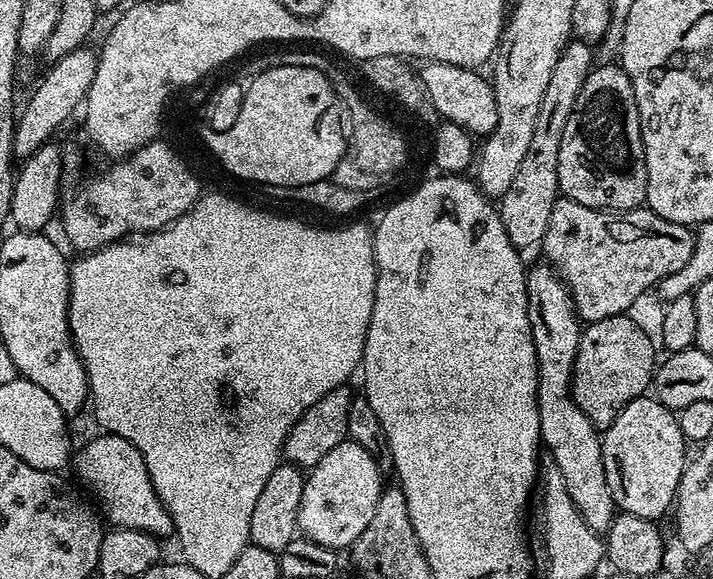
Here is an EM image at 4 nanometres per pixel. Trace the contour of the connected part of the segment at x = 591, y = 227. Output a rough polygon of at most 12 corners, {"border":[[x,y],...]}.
{"border":[[557,199],[543,259],[577,316],[625,315],[694,254],[647,206]]}

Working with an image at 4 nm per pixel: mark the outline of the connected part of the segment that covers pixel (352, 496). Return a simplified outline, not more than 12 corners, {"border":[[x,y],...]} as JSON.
{"border":[[349,439],[305,475],[299,531],[351,549],[370,526],[380,468]]}

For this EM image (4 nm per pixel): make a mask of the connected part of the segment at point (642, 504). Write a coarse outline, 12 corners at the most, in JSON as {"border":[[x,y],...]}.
{"border":[[634,398],[603,429],[617,509],[669,515],[686,467],[677,413]]}

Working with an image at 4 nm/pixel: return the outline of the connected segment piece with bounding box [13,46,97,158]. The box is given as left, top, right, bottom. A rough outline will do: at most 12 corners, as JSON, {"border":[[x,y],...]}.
{"border":[[88,46],[51,65],[15,117],[27,158],[83,105],[96,73]]}

